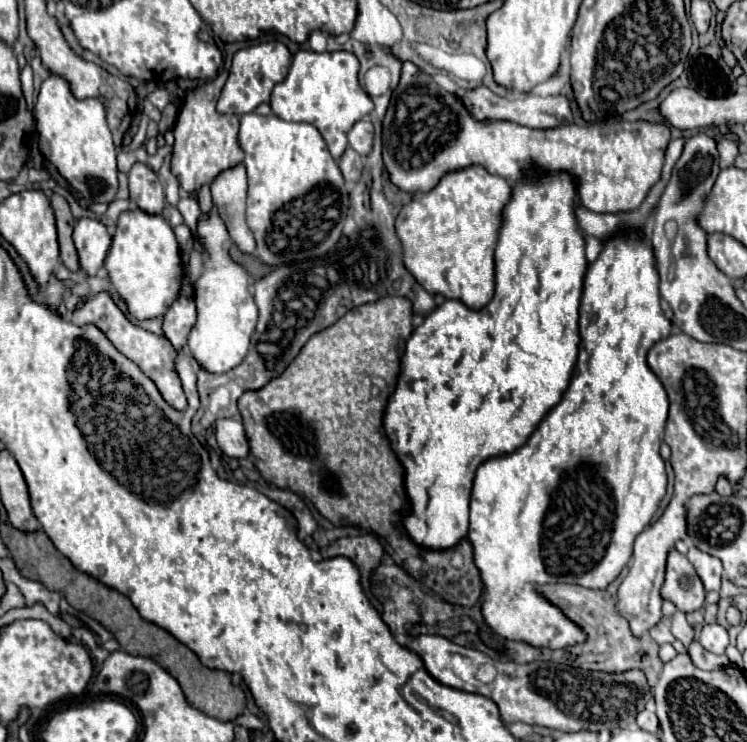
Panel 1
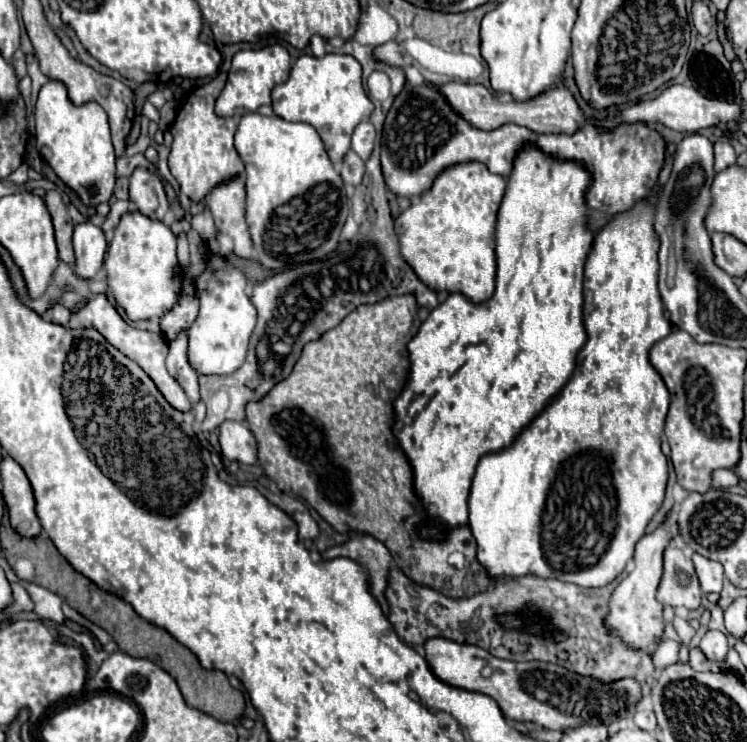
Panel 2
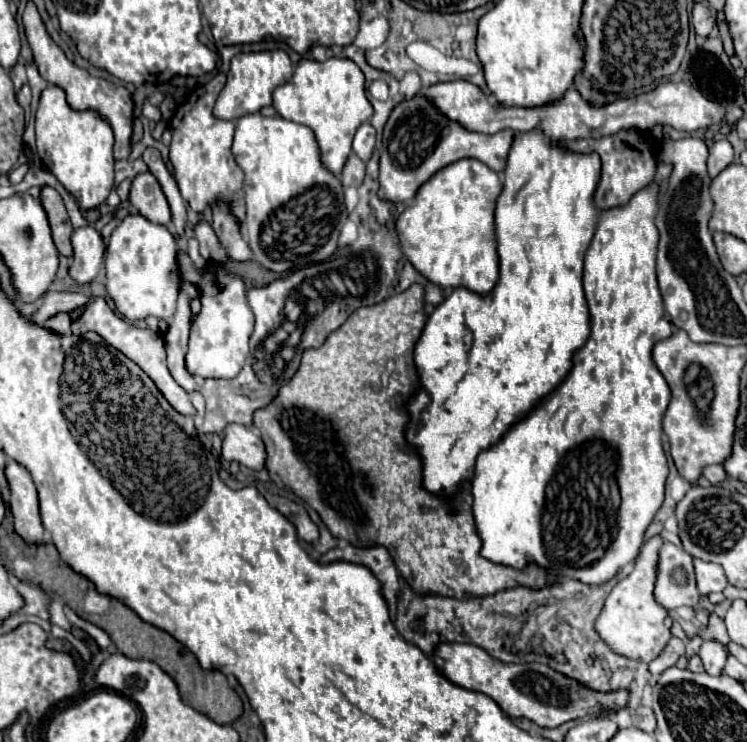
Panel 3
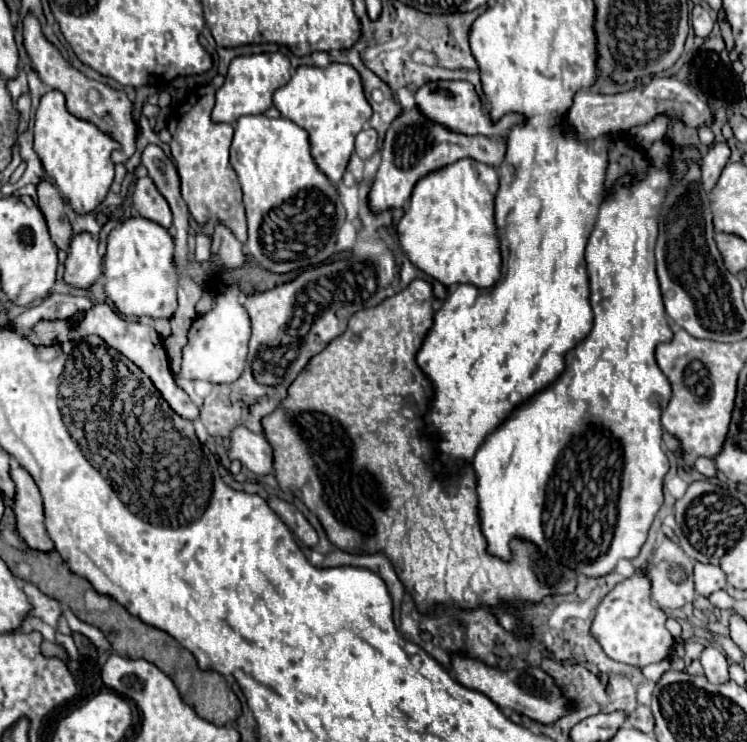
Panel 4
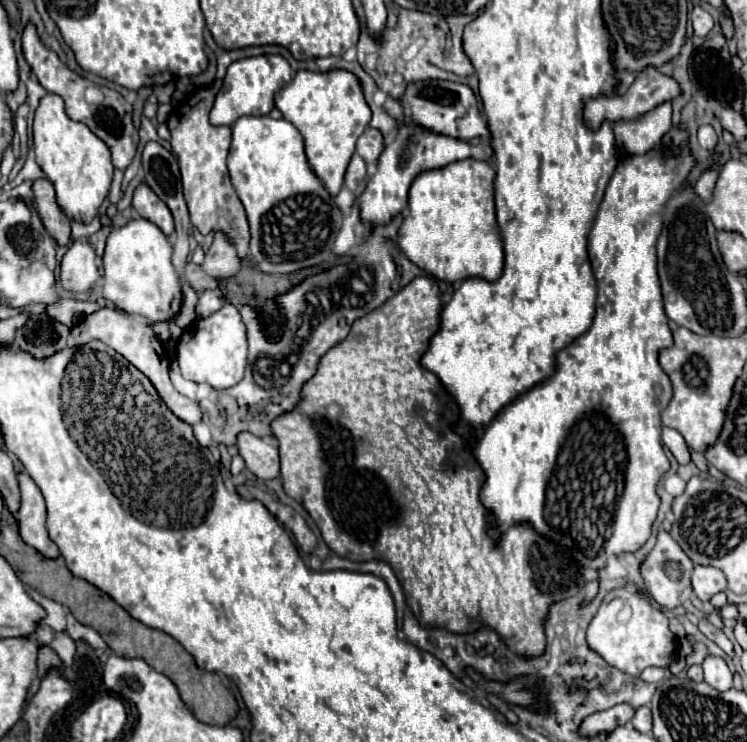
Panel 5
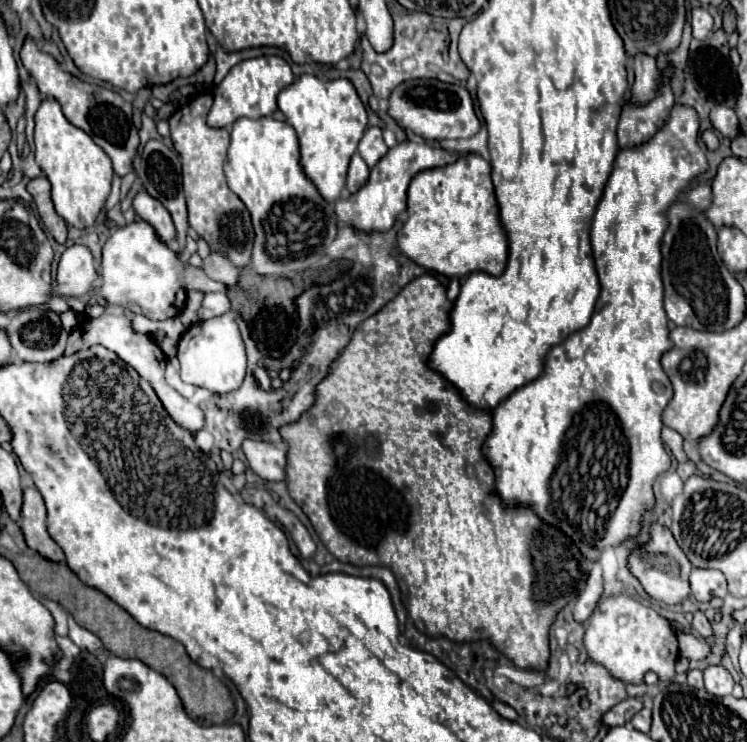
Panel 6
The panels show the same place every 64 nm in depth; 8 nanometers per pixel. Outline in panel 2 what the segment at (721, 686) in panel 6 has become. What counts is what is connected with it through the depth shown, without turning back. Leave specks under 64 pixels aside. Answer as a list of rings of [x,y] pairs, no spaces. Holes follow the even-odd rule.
[[[708,630],[700,640],[700,650],[712,660],[724,660],[728,652],[728,638],[720,630]]]

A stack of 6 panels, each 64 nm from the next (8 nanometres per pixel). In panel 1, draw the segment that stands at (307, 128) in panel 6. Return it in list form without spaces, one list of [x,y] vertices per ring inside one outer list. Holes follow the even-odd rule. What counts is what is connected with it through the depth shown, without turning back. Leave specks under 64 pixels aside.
[[[298,50],[288,78],[282,84],[276,84],[272,90],[272,112],[282,120],[314,124],[326,140],[330,154],[338,160],[338,156],[342,156],[348,146],[348,130],[374,108],[374,102],[358,84],[358,68],[358,58],[346,50]]]

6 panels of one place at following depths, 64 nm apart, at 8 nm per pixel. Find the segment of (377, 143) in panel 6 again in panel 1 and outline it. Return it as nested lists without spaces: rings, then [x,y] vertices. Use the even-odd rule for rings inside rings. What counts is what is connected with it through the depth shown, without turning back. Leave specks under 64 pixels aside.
[[[368,118],[358,120],[348,132],[348,142],[360,156],[366,156],[372,150],[372,140],[374,140],[374,126]]]

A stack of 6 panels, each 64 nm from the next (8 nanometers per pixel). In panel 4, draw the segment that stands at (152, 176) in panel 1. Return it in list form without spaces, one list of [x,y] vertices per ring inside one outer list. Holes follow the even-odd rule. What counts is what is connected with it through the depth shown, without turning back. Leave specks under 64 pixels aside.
[[[150,176],[136,180],[134,192],[132,192],[132,206],[140,216],[144,216],[164,228],[170,228],[170,224],[172,224],[170,206],[166,204],[166,198],[158,192],[158,188],[150,180]]]

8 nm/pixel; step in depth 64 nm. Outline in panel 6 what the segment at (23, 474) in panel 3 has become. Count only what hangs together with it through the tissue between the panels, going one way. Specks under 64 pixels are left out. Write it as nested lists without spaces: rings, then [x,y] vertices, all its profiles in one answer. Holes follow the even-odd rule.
[[[36,486],[24,488],[24,506],[22,506],[22,516],[20,516],[20,528],[26,538],[26,544],[32,550],[36,550],[40,556],[44,556],[52,562],[64,560],[64,552],[46,532],[46,506],[44,506],[42,494],[38,492]]]

